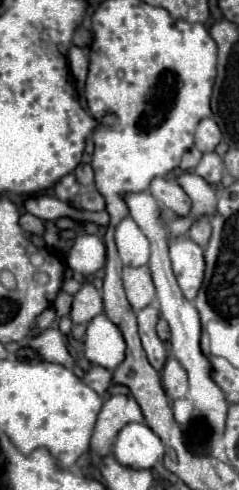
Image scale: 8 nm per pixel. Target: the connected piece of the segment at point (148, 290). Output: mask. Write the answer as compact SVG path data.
M125 266L123 268L123 286L125 286L125 294L127 300L131 302L133 310L141 310L143 306L151 304L155 298L155 286L151 280L151 272L149 266Z

